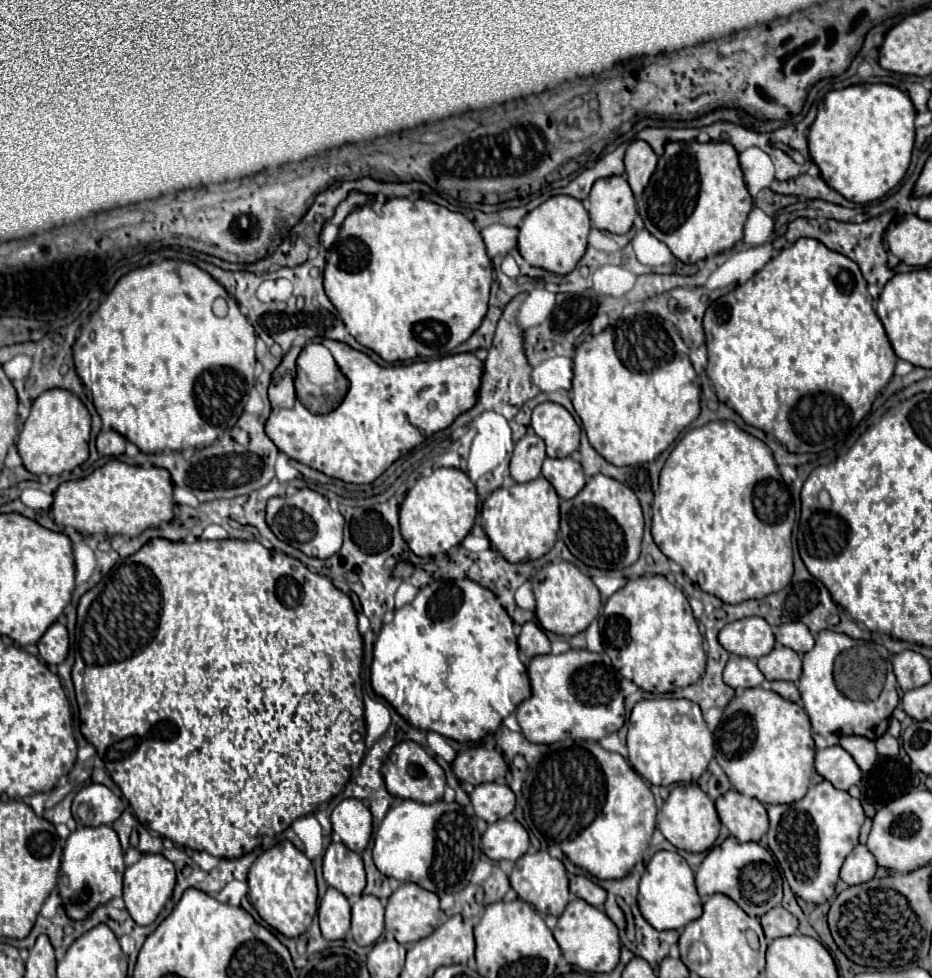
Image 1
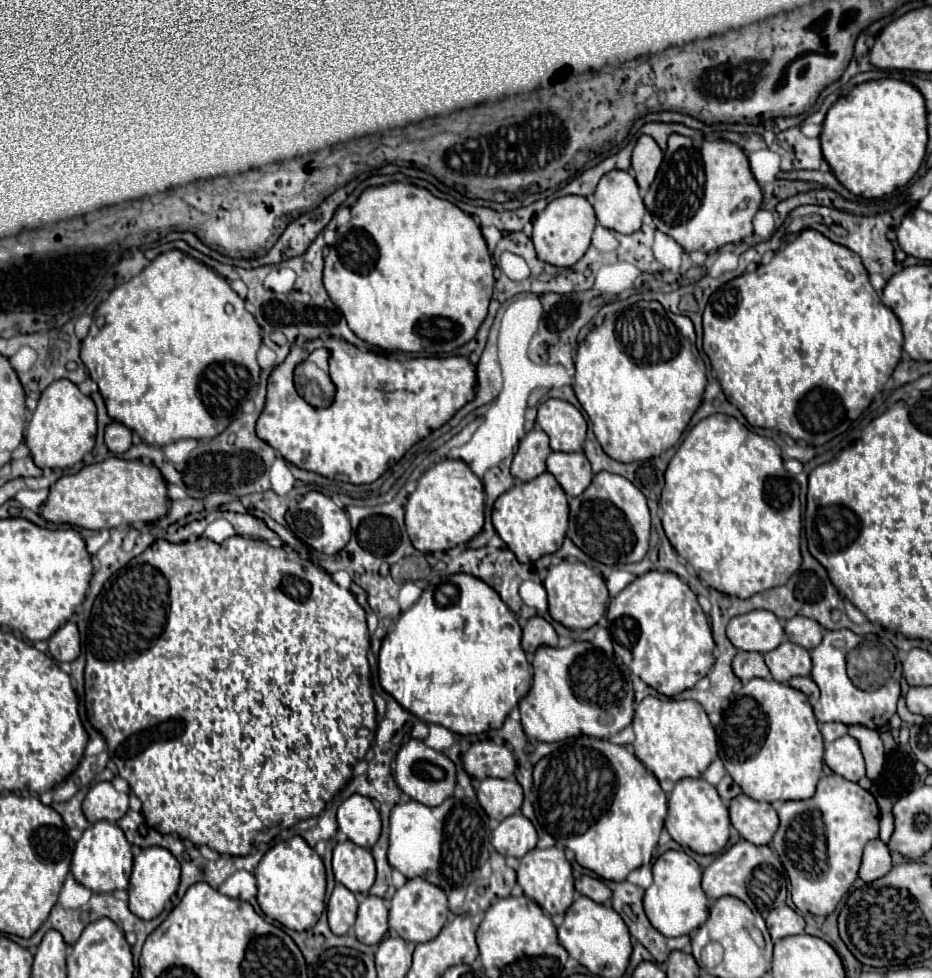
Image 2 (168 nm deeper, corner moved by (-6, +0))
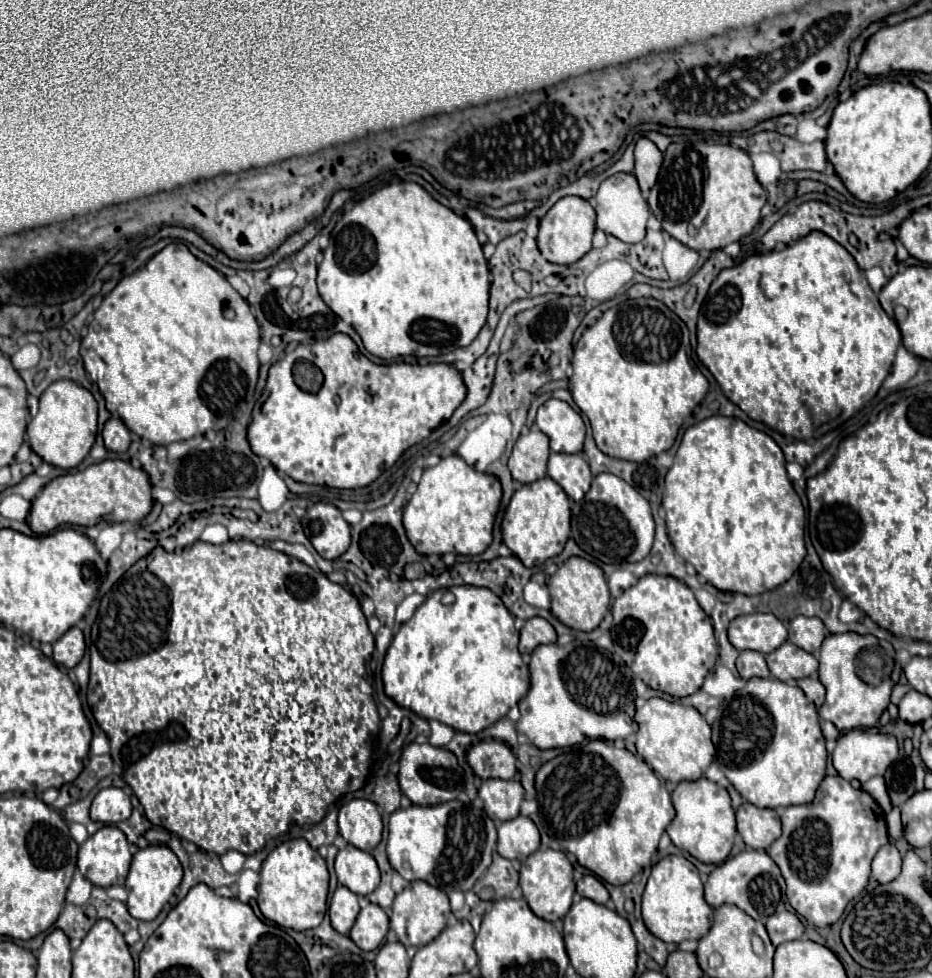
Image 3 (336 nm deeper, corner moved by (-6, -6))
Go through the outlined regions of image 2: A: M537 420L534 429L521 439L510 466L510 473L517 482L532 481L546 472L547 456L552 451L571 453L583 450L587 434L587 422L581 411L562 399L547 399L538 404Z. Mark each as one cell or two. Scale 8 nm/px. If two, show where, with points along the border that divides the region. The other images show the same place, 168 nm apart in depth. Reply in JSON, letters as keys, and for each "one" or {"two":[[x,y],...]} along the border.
{"A":{"two":[[535,425],[548,437],[549,446],[552,450]]}}

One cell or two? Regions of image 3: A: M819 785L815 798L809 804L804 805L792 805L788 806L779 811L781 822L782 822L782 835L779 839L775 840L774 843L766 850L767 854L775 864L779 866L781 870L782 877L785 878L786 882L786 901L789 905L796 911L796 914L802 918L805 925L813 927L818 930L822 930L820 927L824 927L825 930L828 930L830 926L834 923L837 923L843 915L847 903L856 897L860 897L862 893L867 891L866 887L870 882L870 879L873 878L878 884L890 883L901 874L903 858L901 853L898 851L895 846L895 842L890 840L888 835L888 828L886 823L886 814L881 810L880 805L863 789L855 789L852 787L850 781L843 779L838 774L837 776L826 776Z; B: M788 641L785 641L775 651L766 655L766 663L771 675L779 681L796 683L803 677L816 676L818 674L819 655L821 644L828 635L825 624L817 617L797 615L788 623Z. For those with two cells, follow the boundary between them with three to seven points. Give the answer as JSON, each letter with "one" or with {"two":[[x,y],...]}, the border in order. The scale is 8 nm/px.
{"A":{"two":[[890,841],[887,841],[874,854],[870,865],[872,877]]},"B":{"two":[[788,641],[802,648],[816,655]]}}

